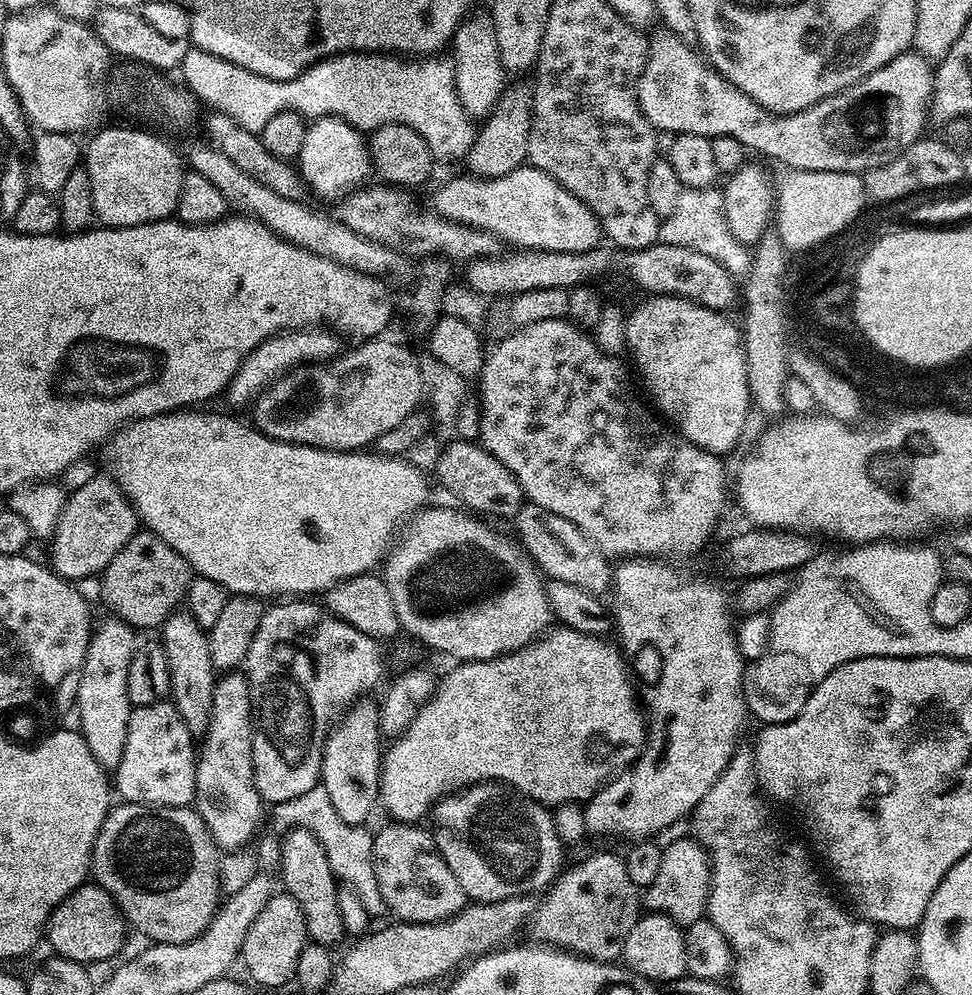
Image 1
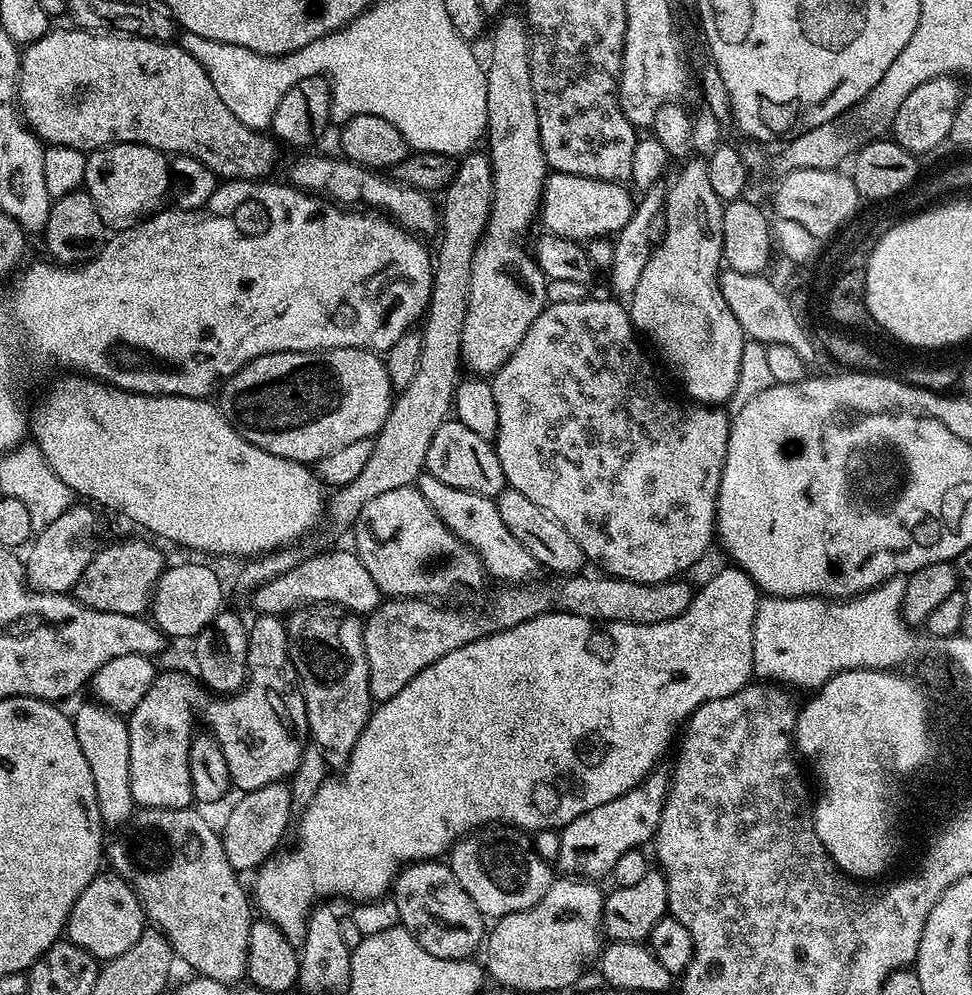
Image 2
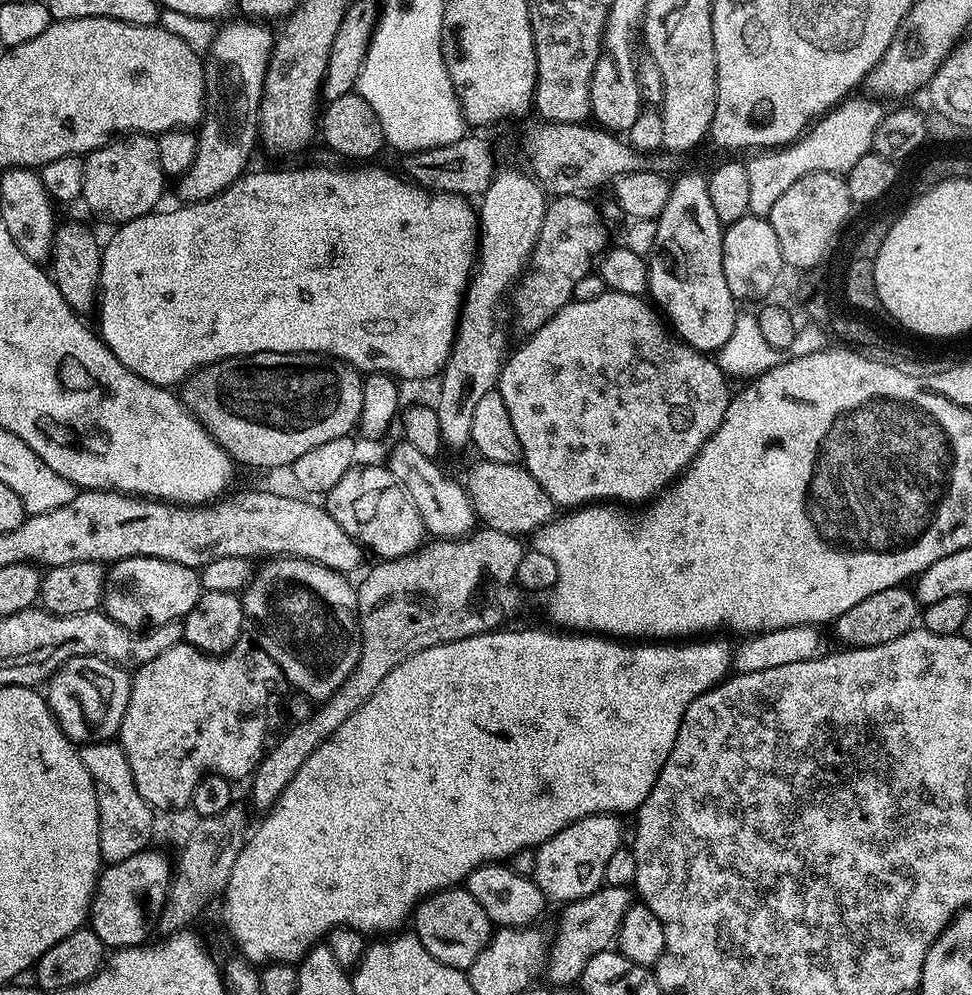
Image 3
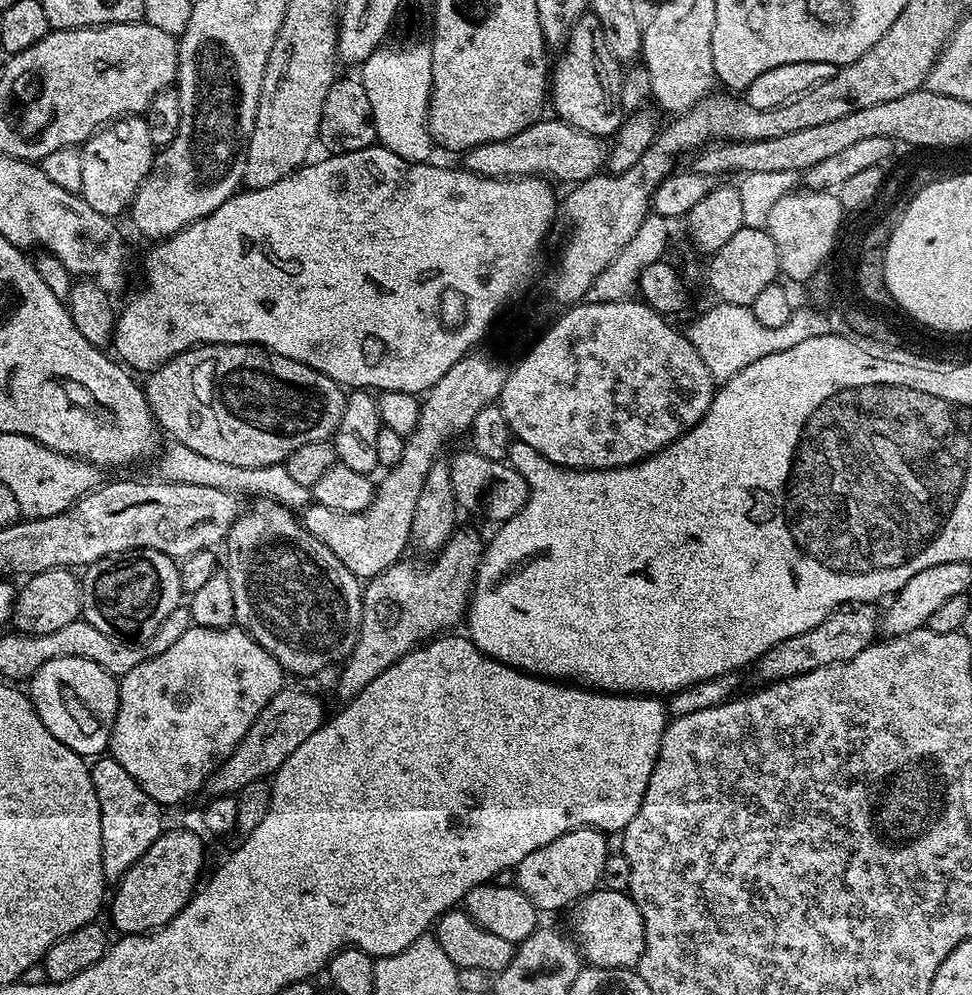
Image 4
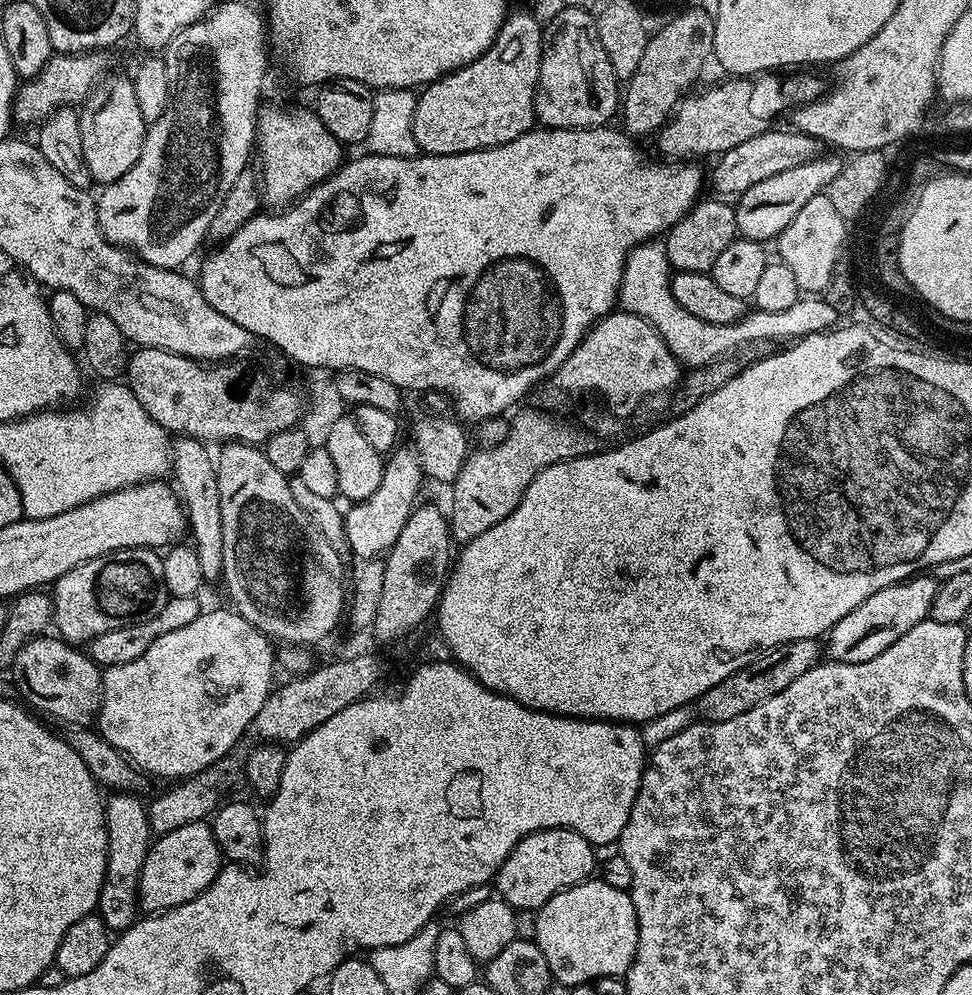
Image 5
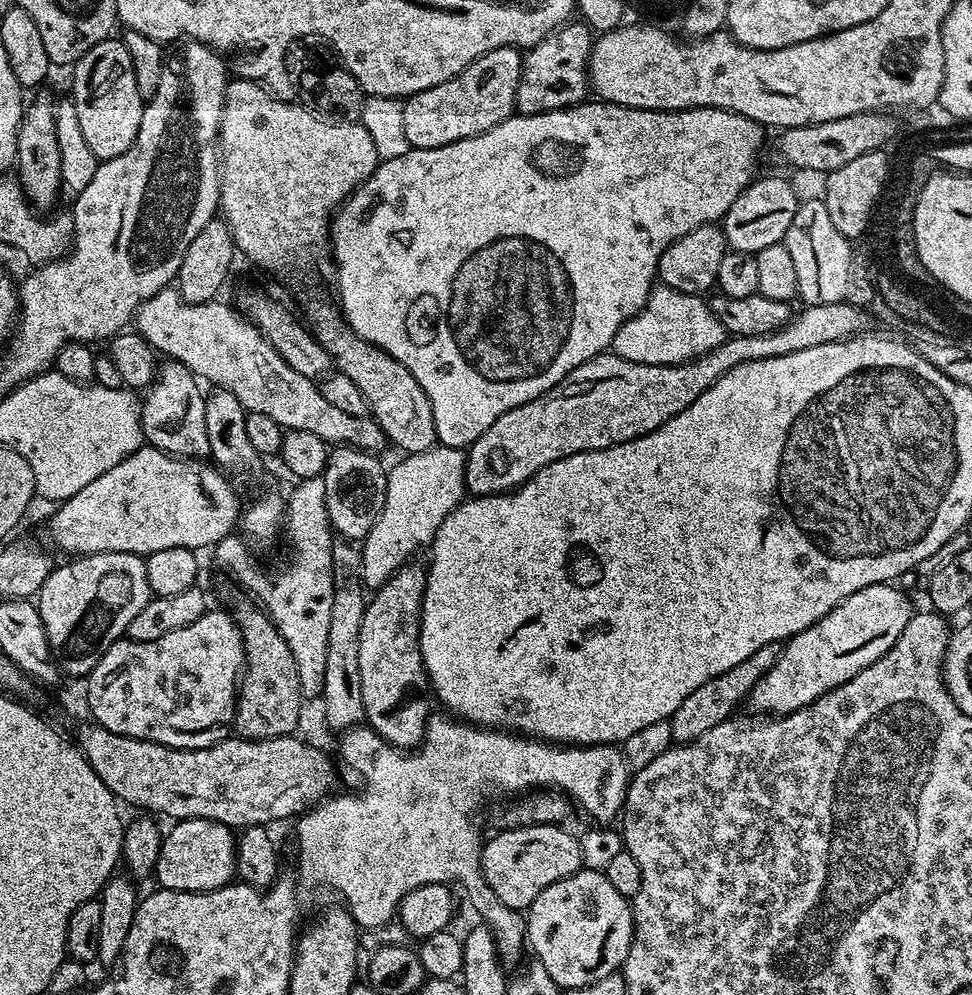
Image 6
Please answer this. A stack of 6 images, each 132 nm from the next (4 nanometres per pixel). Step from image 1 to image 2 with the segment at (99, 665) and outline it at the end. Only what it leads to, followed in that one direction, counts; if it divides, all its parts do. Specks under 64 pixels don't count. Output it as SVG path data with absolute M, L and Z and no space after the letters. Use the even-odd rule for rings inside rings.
M99 702L84 704L77 712L71 713L74 734L78 734L78 746L82 746L82 754L90 766L90 774L94 774L94 794L98 794L98 814L105 829L123 829L137 811L134 794L130 790L130 734L128 721L119 712L112 712Z

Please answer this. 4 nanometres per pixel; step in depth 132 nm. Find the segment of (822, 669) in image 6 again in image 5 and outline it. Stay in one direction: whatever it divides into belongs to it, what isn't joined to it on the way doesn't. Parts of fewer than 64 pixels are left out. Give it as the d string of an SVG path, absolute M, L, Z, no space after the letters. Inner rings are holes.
M917 574L899 584L891 584L889 588L878 590L878 594L870 594L862 606L850 610L842 622L832 627L832 631L826 636L826 652L837 664L853 664L854 662L866 662L870 658L878 658L882 650L886 650L902 634L918 622L929 619L928 611L936 601L938 580L932 574Z

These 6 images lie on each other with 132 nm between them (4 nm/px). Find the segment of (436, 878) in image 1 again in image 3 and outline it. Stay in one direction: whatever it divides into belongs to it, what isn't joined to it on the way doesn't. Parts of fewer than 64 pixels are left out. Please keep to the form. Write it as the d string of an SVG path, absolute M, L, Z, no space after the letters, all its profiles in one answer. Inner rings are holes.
M464 886L443 888L441 892L425 896L416 905L410 924L422 946L426 946L426 950L430 950L430 954L434 954L438 962L461 970L469 968L474 958L482 954L482 950L494 936L492 919L486 914L486 910L482 910L482 906L478 906L478 902L474 902L474 894L470 894Z

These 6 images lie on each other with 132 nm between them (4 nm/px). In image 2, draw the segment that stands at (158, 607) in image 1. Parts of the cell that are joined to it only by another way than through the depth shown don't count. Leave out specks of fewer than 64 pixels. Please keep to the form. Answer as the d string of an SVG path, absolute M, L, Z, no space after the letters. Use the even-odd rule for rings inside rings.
M124 540L103 548L93 553L91 564L73 588L73 597L87 608L104 613L143 615L149 609L157 578L166 567L163 554L144 540Z

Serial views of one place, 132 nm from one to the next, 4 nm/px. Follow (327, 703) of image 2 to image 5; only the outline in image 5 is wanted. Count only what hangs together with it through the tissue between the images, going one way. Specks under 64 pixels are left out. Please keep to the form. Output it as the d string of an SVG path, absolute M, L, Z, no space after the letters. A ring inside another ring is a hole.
M228 442L221 448L224 449L221 450L220 456L218 452L215 461L218 498L222 502L222 546L224 547L222 584L228 587L228 596L232 599L231 607L242 618L246 618L246 622L250 622L250 626L254 626L262 635L267 636L269 641L277 642L276 640L281 640L280 644L284 646L311 646L310 644L322 643L339 626L340 620L342 624L346 616L346 580L344 584L344 564L340 561L341 553L333 548L332 543L326 538L322 538L322 534L308 519L308 515L304 513L302 506L298 506L298 502L294 502L294 494L288 485L289 477L282 475L270 463L270 458L264 456L259 447Z

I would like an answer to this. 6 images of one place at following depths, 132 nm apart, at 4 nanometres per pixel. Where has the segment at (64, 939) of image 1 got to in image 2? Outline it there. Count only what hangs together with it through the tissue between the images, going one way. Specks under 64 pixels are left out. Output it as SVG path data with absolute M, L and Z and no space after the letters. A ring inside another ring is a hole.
M104 870L92 879L82 894L78 894L78 902L74 902L74 910L70 910L66 938L74 942L74 946L82 946L82 950L97 960L107 962L118 958L118 954L126 954L126 950L138 942L145 927L144 907L136 892L121 876Z

